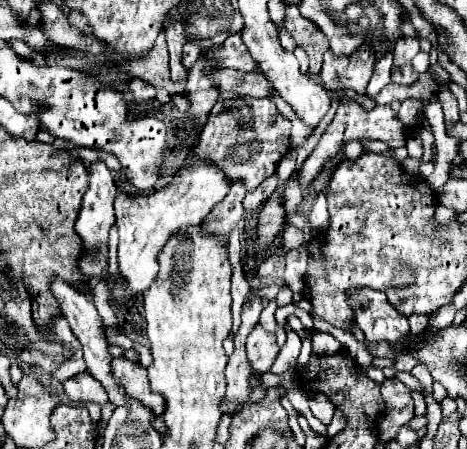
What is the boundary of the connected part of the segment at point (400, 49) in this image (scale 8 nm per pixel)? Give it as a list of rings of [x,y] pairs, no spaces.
[[[417,34],[415,36],[407,36],[407,38],[399,38],[395,42],[395,60],[393,64],[401,66],[401,64],[407,64],[413,60],[413,56],[419,52],[419,38]]]

